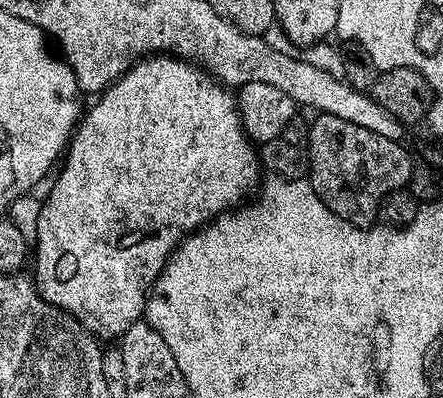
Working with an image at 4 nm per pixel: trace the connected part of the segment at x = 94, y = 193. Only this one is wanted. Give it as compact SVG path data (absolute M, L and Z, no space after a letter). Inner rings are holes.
M158 53L142 57L116 79L110 87L96 96L93 108L86 110L80 116L73 129L72 136L63 152L63 162L56 172L57 180L49 187L49 196L41 203L41 212L37 222L37 275L35 282L41 296L51 305L61 307L71 317L75 317L94 337L101 341L113 341L131 325L142 322L145 313L145 301L153 282L161 276L161 271L169 256L177 249L177 244L186 235L201 230L206 223L212 223L219 215L232 212L238 205L246 202L249 190L252 192L258 186L257 174L262 174L263 168L259 162L259 151L252 139L246 135L241 116L237 112L235 95L225 84L217 82L207 71L200 69L185 59L178 59L168 53Z

